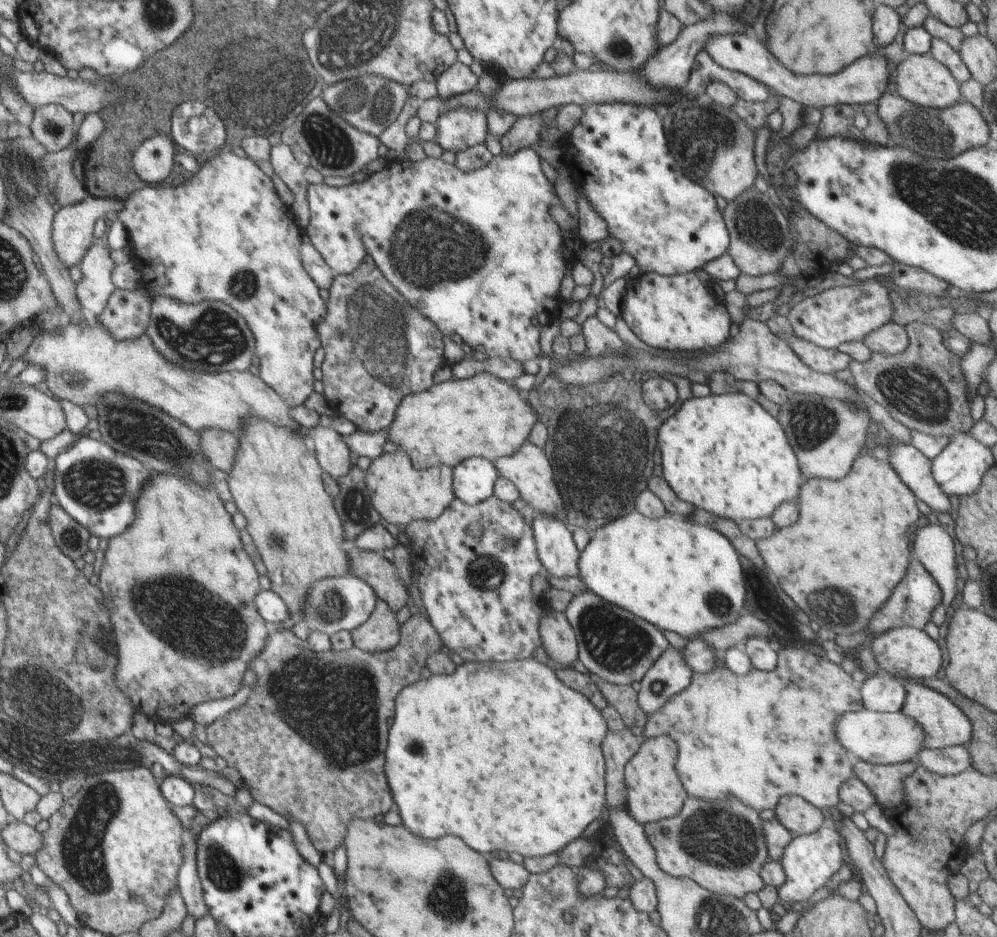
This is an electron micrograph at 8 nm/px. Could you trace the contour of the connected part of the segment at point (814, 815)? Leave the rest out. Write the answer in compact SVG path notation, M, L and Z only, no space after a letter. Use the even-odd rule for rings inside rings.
M782 796L775 808L775 817L794 837L816 832L826 824L822 811L800 796Z

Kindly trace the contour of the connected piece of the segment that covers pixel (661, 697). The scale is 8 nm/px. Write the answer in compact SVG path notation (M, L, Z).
M670 647L646 672L640 681L638 704L648 716L658 712L672 696L679 695L692 684L696 672L688 668L681 650Z

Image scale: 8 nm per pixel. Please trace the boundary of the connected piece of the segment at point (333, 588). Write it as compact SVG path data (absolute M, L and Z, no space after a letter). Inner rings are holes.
M328 576L328 578L318 580L310 588L310 594L306 596L304 611L298 615L298 619L304 619L310 628L316 628L329 635L340 630L352 631L368 620L377 600L378 596L370 585L356 576Z

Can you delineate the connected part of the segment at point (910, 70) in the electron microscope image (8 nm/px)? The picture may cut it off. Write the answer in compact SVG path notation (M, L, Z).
M931 53L923 55L905 55L895 71L897 93L908 102L924 108L946 108L958 104L962 98L960 83L944 64L938 62Z

